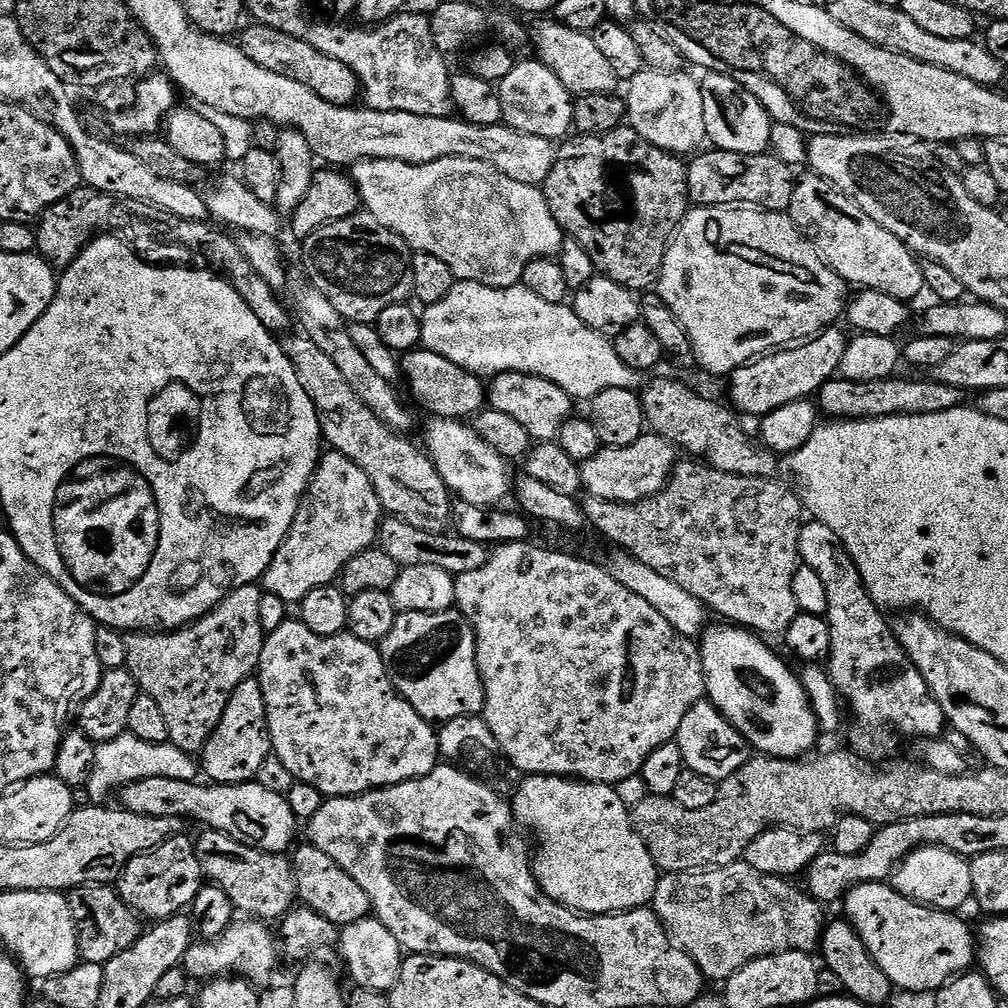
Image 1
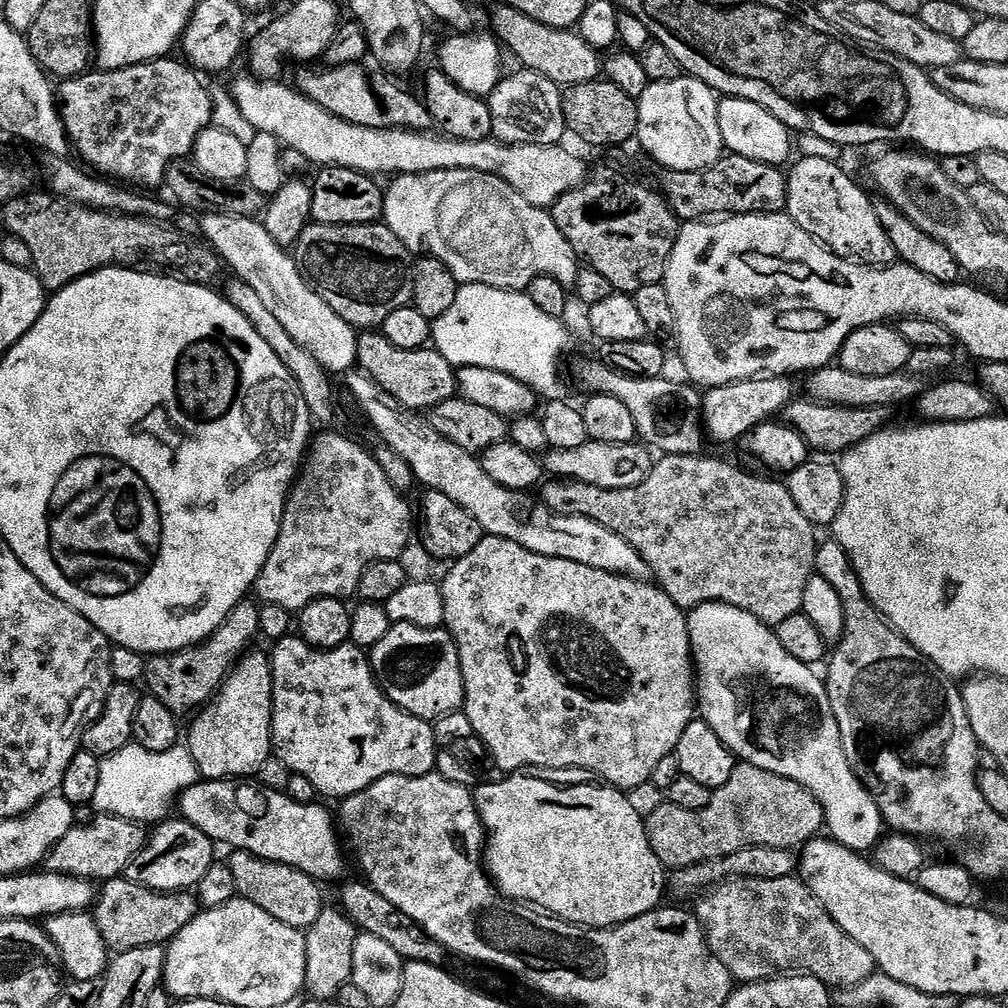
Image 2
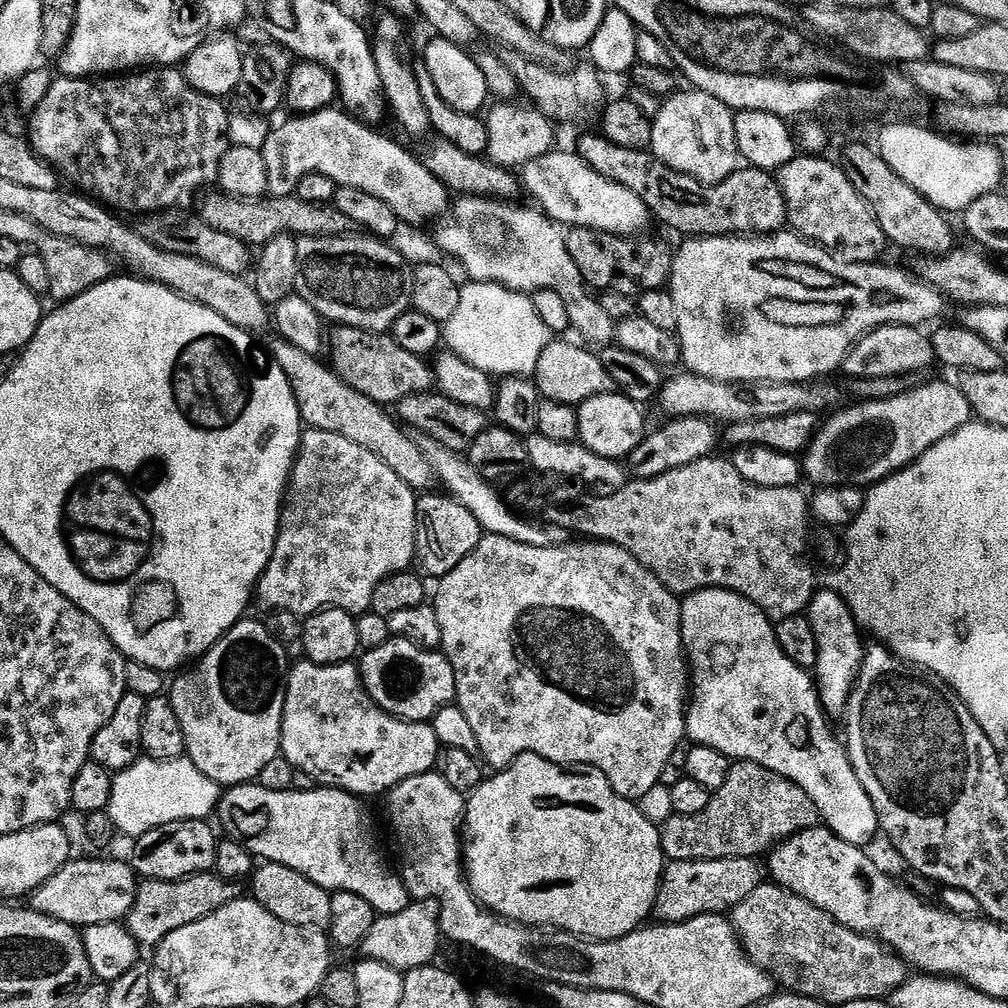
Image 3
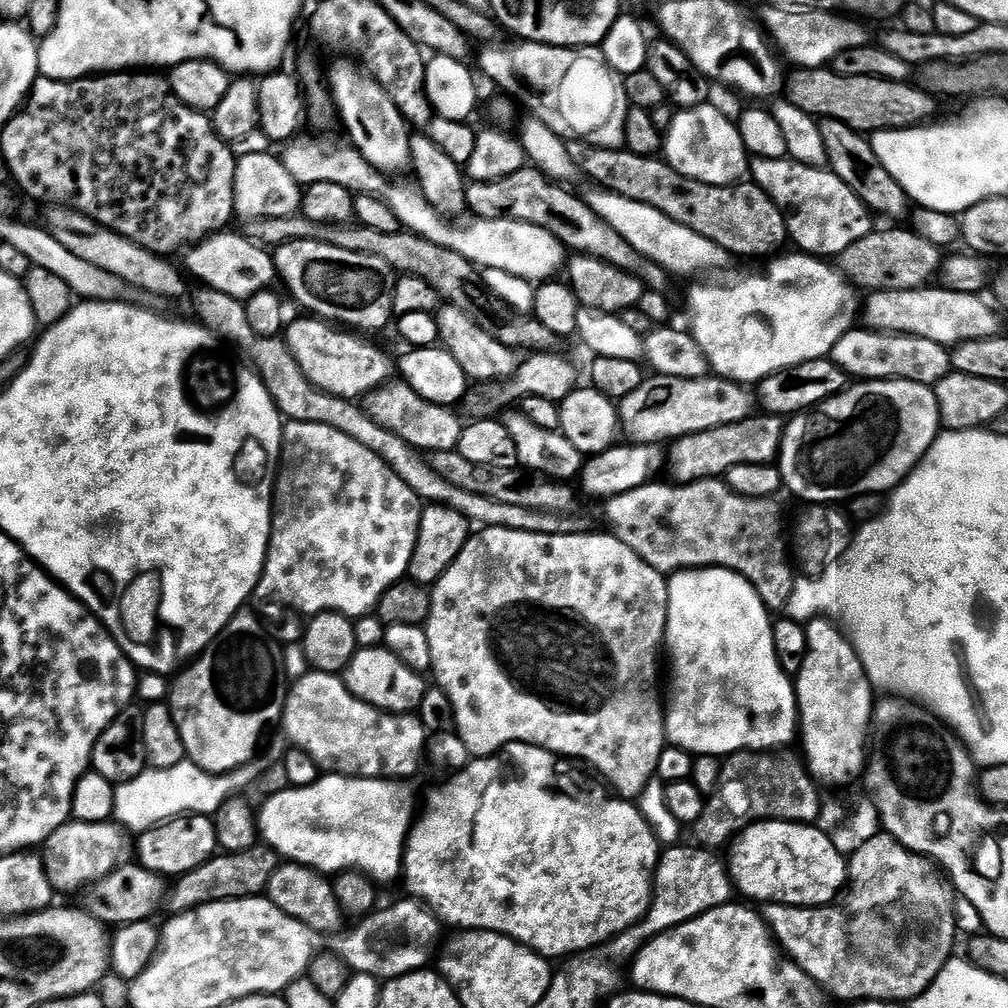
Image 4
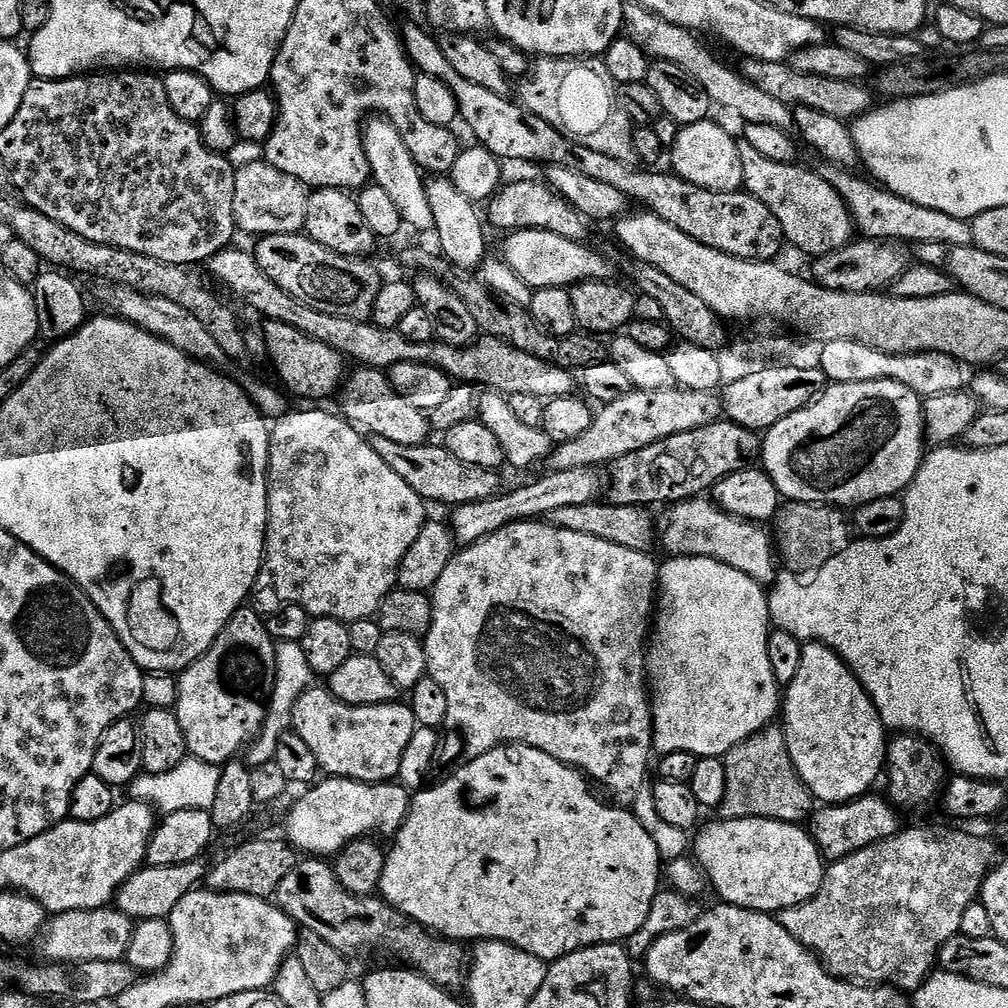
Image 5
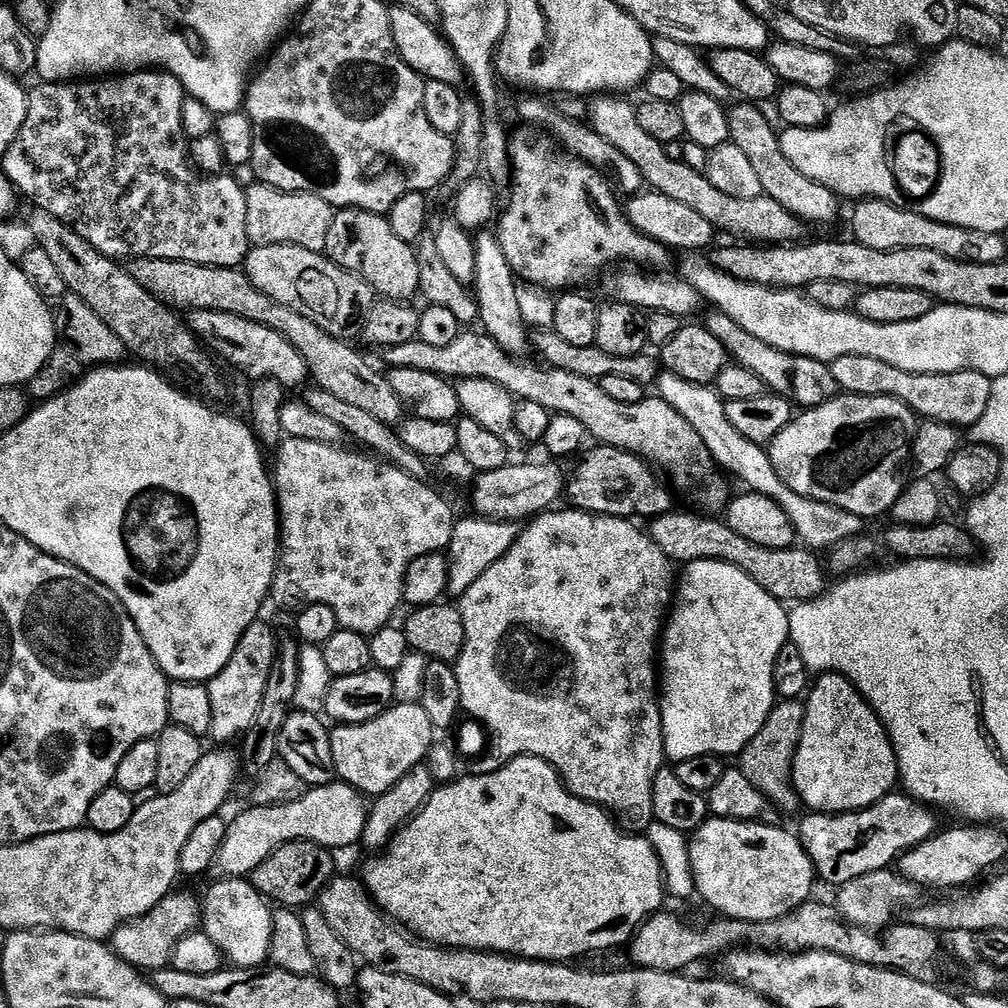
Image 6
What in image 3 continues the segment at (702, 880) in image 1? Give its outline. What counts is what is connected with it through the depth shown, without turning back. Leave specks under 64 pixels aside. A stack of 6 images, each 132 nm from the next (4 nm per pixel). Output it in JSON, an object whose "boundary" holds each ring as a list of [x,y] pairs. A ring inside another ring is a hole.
{"boundary":[[[765,882],[762,886],[758,886],[758,890],[754,890],[754,894],[750,894],[750,898],[742,898],[742,902],[738,902],[738,906],[732,909],[730,919],[732,921],[732,929],[736,932],[736,936],[740,940],[740,945],[744,947],[744,953],[746,953],[763,972],[770,973],[779,983],[781,980],[781,982],[788,987],[785,989],[791,990],[793,993],[801,996],[809,996],[815,1000],[823,1000],[825,1005],[828,1006],[832,1006],[832,1004],[843,1006],[846,1003],[854,1002],[856,999],[879,1000],[887,997],[893,989],[897,988],[899,984],[904,983],[910,976],[909,965],[905,964],[887,944],[881,944],[875,936],[863,936],[860,932],[855,932],[846,926],[842,926],[830,914],[818,910],[818,906],[806,902],[801,896],[789,894],[785,888],[781,888],[780,885],[775,882]]]}

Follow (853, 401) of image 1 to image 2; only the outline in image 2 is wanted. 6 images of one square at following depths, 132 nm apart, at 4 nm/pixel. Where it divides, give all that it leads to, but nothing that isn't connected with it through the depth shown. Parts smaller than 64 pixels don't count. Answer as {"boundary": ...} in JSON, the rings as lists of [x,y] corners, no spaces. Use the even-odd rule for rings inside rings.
{"boundary":[[[793,398],[784,407],[782,420],[794,430],[798,430],[798,434],[802,434],[802,438],[808,443],[808,447],[813,453],[825,452],[828,455],[825,457],[836,458],[881,431],[889,423],[888,416],[890,416],[890,412],[886,408],[830,406],[807,398]]]}

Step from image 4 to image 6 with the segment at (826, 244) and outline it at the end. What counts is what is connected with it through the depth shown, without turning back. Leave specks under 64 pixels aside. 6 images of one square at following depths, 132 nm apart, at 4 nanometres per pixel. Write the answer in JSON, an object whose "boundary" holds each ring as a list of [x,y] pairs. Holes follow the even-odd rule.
{"boundary":[[[748,102],[737,105],[737,108],[728,108],[726,112],[727,135],[732,144],[736,143],[737,150],[752,163],[753,170],[760,175],[760,184],[764,187],[761,189],[801,222],[809,220],[812,224],[834,223],[841,204],[836,193],[806,178],[798,170],[794,170],[794,166],[784,163],[778,155],[778,142],[774,132],[772,136],[772,128],[768,125],[767,118],[756,109],[759,107]]]}

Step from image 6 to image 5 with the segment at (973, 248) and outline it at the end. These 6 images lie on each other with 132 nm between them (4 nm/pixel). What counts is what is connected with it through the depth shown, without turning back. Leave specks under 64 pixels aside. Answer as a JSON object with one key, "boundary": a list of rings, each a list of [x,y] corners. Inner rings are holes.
{"boundary":[[[833,164],[830,172],[819,174],[823,181],[837,190],[839,196],[847,202],[855,229],[865,238],[881,242],[901,242],[921,244],[922,242],[942,242],[946,245],[973,245],[973,230],[971,223],[954,218],[929,207],[918,206],[909,200],[894,195],[887,189],[879,187],[867,177],[860,178],[857,173]]]}

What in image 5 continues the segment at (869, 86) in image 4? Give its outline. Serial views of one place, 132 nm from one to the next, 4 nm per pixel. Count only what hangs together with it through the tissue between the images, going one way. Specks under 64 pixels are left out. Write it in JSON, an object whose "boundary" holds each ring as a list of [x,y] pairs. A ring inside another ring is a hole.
{"boundary":[[[761,60],[743,61],[742,75],[765,94],[770,94],[775,101],[787,104],[795,110],[802,106],[810,106],[810,110],[818,110],[821,114],[830,114],[830,118],[838,118],[845,122],[855,121],[856,117],[872,111],[874,101],[870,93],[864,89],[863,83],[837,82],[834,78],[818,78],[818,74],[802,74],[792,68],[788,62],[762,62]]]}

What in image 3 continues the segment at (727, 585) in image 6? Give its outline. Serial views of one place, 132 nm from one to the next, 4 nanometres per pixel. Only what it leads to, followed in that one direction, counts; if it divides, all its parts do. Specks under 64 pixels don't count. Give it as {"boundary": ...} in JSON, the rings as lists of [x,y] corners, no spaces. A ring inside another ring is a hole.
{"boundary":[[[704,588],[700,592],[693,592],[683,597],[680,606],[680,629],[682,630],[684,650],[690,669],[690,703],[686,708],[687,739],[692,740],[693,745],[710,746],[714,750],[726,754],[729,760],[733,762],[749,760],[758,766],[766,766],[766,770],[774,770],[774,774],[782,774],[782,778],[802,786],[802,790],[806,790],[806,794],[810,794],[814,806],[820,811],[821,821],[835,836],[851,844],[868,846],[868,843],[880,832],[880,823],[878,822],[878,814],[874,810],[874,802],[870,802],[862,782],[858,782],[858,774],[854,774],[854,766],[848,757],[847,747],[842,743],[841,737],[839,740],[832,733],[832,728],[828,725],[830,717],[825,712],[824,707],[820,705],[820,693],[816,691],[815,679],[810,675],[809,669],[800,668],[794,662],[790,662],[790,658],[786,658],[782,646],[778,646],[776,630],[773,621],[768,619],[768,615],[757,604],[751,604],[746,597],[732,592],[729,588]]]}

